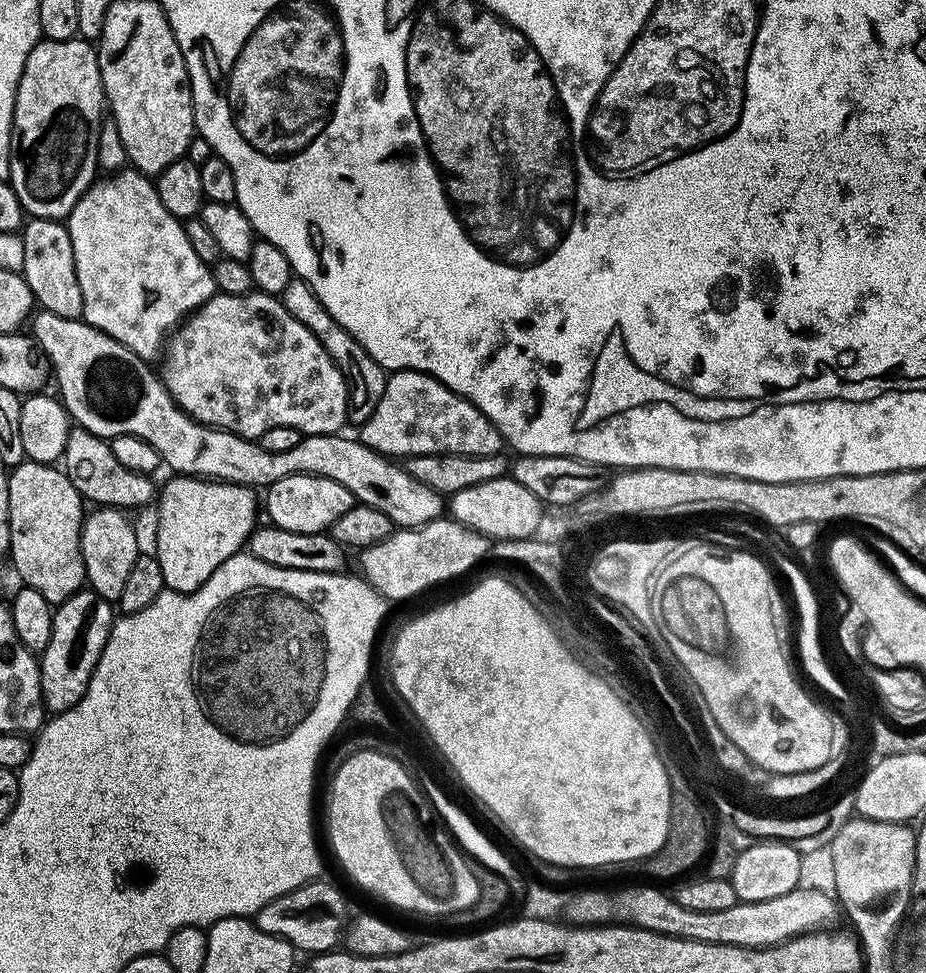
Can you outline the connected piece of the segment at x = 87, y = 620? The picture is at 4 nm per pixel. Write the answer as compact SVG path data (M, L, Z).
M91 590L76 592L70 599L55 605L50 642L38 656L42 698L49 713L69 712L86 694L90 678L98 666L98 658L112 633L112 608L109 601Z

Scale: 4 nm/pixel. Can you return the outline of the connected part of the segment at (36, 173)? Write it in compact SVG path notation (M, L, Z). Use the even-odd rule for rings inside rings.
M73 38L41 39L28 55L16 91L16 109L12 115L15 128L14 151L8 171L12 188L23 211L29 217L63 221L97 179L96 155L100 152L100 115L103 112L105 115L106 97L96 53L97 49L89 41Z

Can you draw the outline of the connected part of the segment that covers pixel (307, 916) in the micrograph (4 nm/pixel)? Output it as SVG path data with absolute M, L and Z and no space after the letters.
M317 878L310 884L303 884L293 892L282 894L274 898L262 910L258 910L254 917L257 928L271 936L281 936L287 940L293 949L300 948L307 954L319 954L337 947L340 931L345 931L344 915L348 908L344 905L344 896L332 884L327 884L324 878Z

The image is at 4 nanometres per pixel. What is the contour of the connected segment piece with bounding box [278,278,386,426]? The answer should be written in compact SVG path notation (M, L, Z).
M293 278L290 282L286 282L284 289L278 293L278 298L282 302L282 306L286 306L289 314L298 318L298 322L302 322L302 326L306 326L306 330L310 330L310 334L314 334L318 338L318 342L322 342L322 346L332 355L337 365L342 368L349 364L350 367L360 370L362 389L355 387L351 391L348 419L356 426L364 424L370 418L370 414L374 414L374 406L378 406L378 402L382 398L386 369L378 362L374 362L374 358L370 358L370 354L366 354L366 350L345 328L338 326L338 322L334 322L330 310L326 310L326 306L322 306L322 302L314 294L314 290L310 290L310 286L304 280Z

